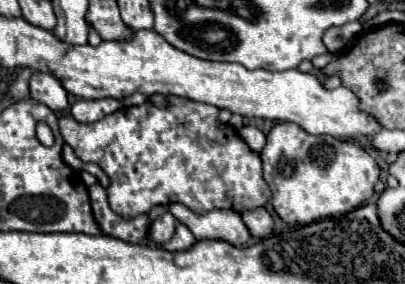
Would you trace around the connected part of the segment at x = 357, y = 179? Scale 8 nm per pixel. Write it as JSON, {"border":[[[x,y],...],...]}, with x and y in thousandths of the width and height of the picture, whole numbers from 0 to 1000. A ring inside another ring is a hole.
{"border":[[[684,433],[659,475],[644,560],[649,623],[674,680],[674,736],[714,792],[852,757],[906,687],[916,694],[921,651],[936,637],[936,588],[891,511],[812,475],[763,475],[733,433]]]}

